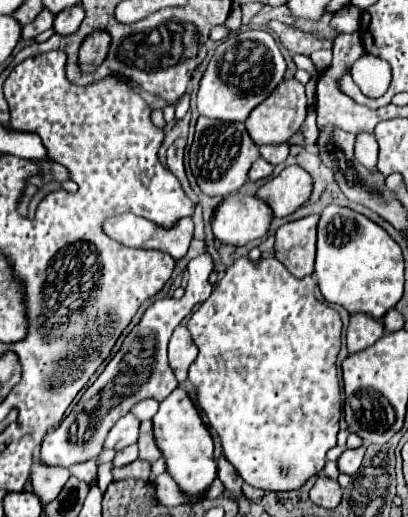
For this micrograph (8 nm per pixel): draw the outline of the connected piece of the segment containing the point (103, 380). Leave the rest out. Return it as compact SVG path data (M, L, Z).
M201 254L193 258L189 262L189 284L185 288L183 298L161 298L161 300L155 300L145 310L139 324L129 332L119 352L111 358L111 362L97 376L97 380L85 390L85 394L75 404L71 414L61 422L61 426L47 432L41 444L41 460L45 464L67 468L71 464L97 458L103 448L105 434L111 430L113 422L125 416L135 402L143 398L155 398L161 402L163 398L167 398L167 394L171 394L177 388L177 378L173 376L167 364L167 344L175 326L187 314L191 314L193 306L209 298L213 290L213 286L209 284L211 270L213 270L213 260L209 254Z

